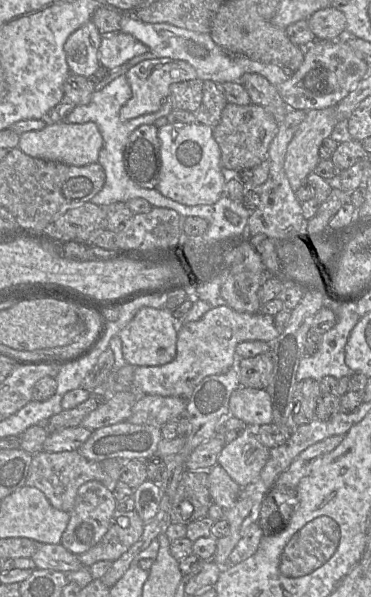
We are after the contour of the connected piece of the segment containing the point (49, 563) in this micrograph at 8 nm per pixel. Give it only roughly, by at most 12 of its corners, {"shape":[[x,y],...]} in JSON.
{"shape":[[42,544],[31,557],[36,568],[70,573],[84,567],[59,544]]}

